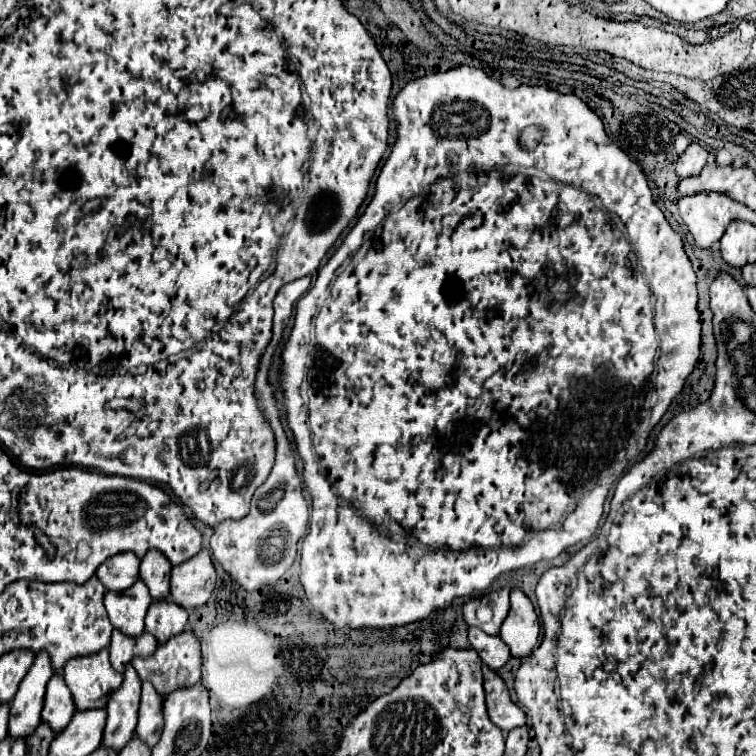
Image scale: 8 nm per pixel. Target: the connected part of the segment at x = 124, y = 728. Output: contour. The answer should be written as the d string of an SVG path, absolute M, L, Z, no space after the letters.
M128 665L124 671L122 685L116 691L112 691L106 705L108 721L106 721L102 745L120 751L134 737L136 711L140 705L140 687L142 681L136 675L136 669Z

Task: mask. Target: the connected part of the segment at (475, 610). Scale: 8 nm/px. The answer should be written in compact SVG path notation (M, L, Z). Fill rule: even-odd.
M508 587L498 591L490 591L476 599L464 603L464 621L470 627L478 627L488 635L498 635L502 621L508 615L510 601L508 601Z

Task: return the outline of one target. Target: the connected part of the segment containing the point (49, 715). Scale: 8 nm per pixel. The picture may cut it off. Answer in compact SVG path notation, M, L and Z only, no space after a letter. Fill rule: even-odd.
M54 675L48 681L44 709L42 709L42 721L46 721L54 733L60 733L72 719L76 707L72 703L72 693L68 691L68 685L64 685L62 675Z

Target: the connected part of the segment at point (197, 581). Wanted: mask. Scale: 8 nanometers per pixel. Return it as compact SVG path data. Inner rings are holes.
M202 549L192 559L186 559L184 563L172 567L170 595L174 603L178 603L180 607L194 609L210 599L214 583L216 583L216 569L212 565L210 553Z

